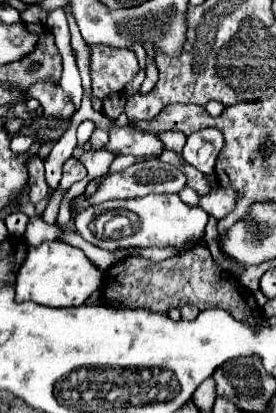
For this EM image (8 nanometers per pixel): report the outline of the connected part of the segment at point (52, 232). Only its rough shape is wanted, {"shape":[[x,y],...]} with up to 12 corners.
{"shape":[[35,216],[24,237],[37,247],[59,238],[61,229]]}

